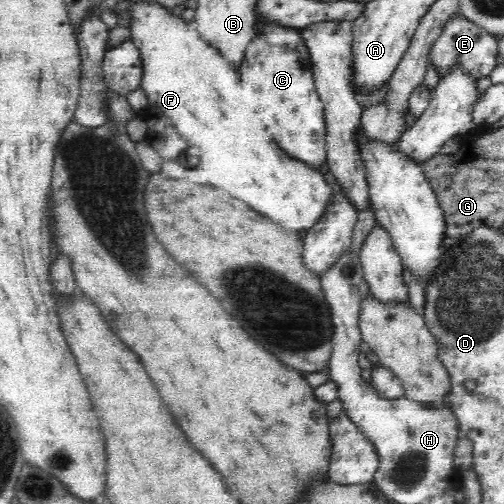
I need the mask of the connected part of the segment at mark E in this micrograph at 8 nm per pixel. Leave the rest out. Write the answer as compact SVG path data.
M463 15L450 16L445 28L442 28L442 34L438 36L429 50L428 62L438 68L439 78L445 76L446 72L449 72L453 65L460 65L469 76L479 79L482 76L489 76L490 72L497 66L495 62L497 54L497 36L480 28Z

